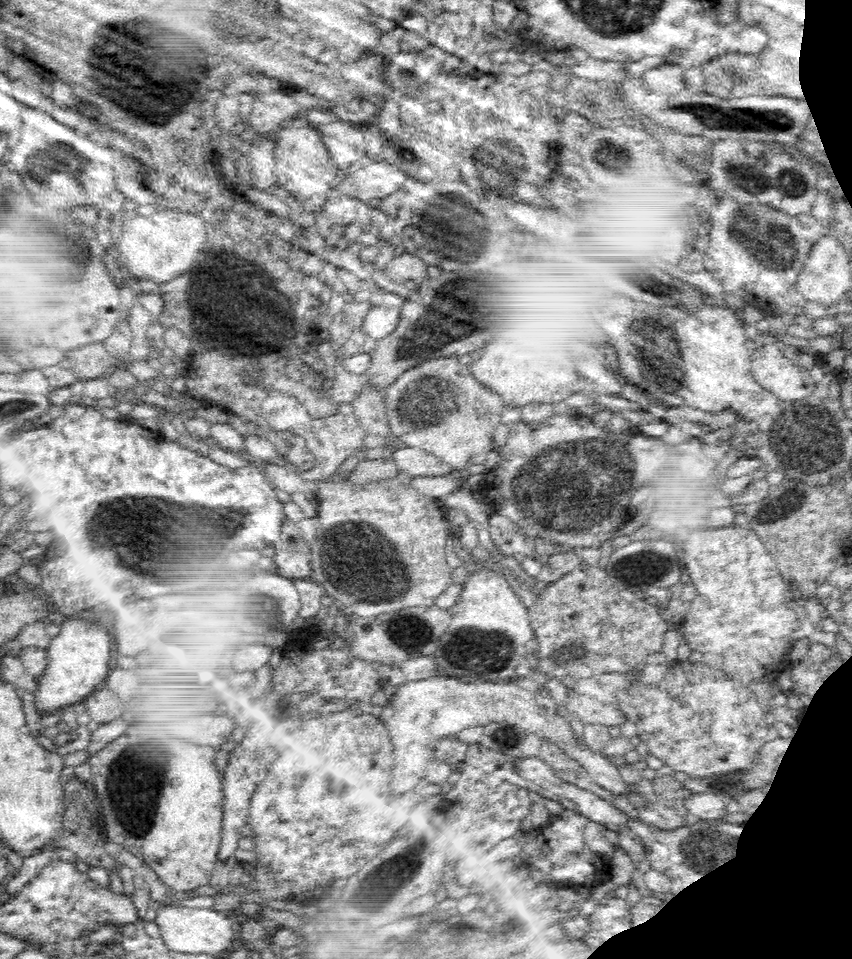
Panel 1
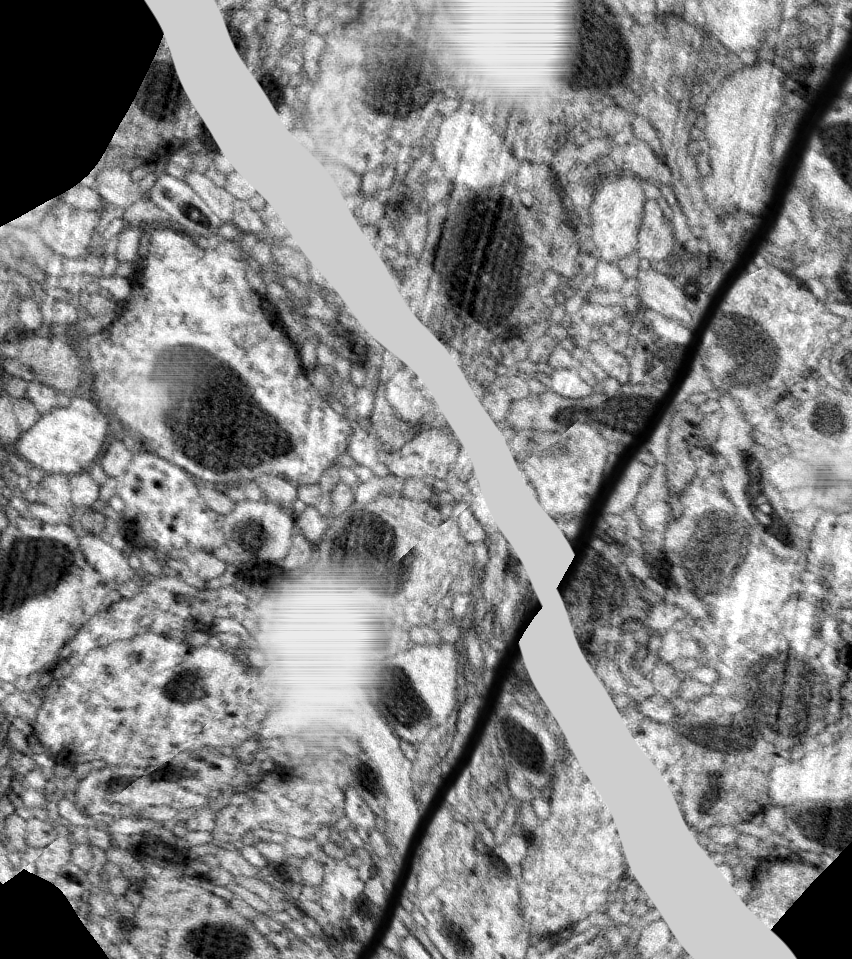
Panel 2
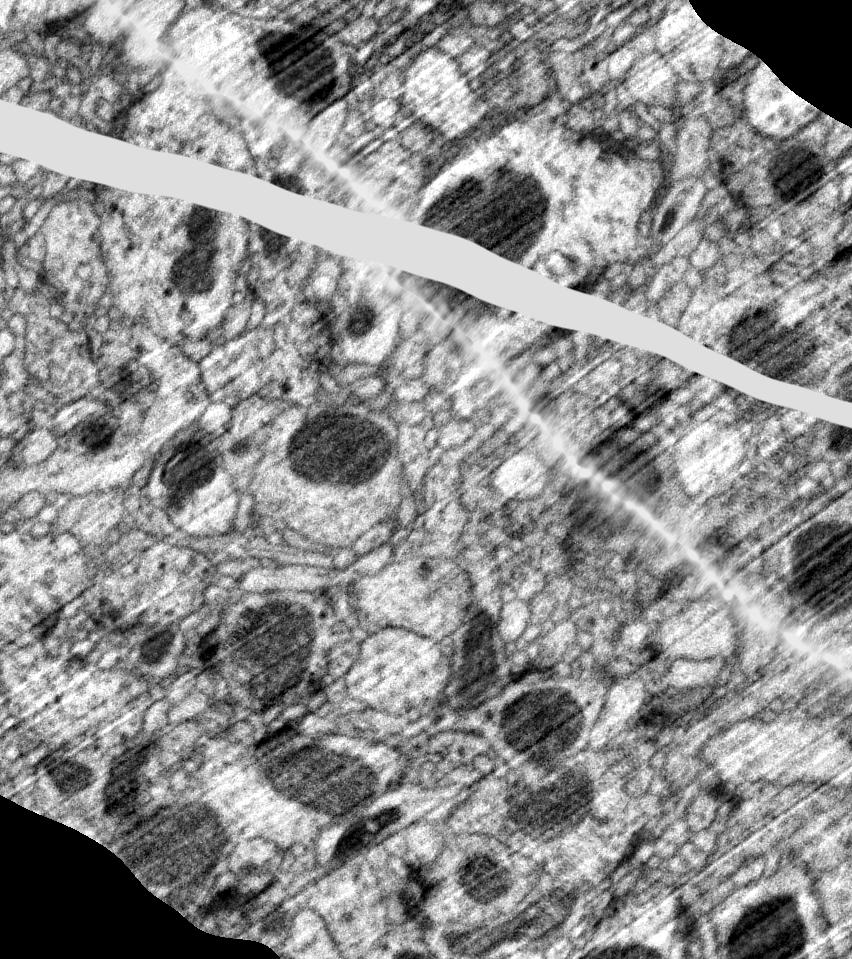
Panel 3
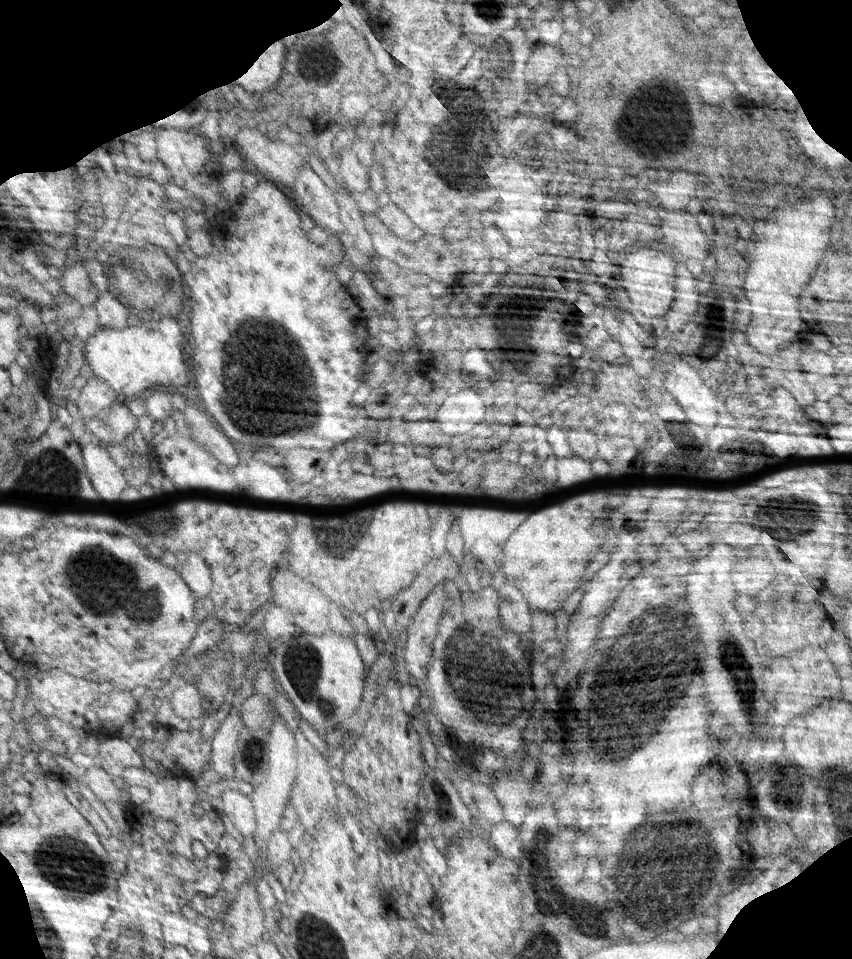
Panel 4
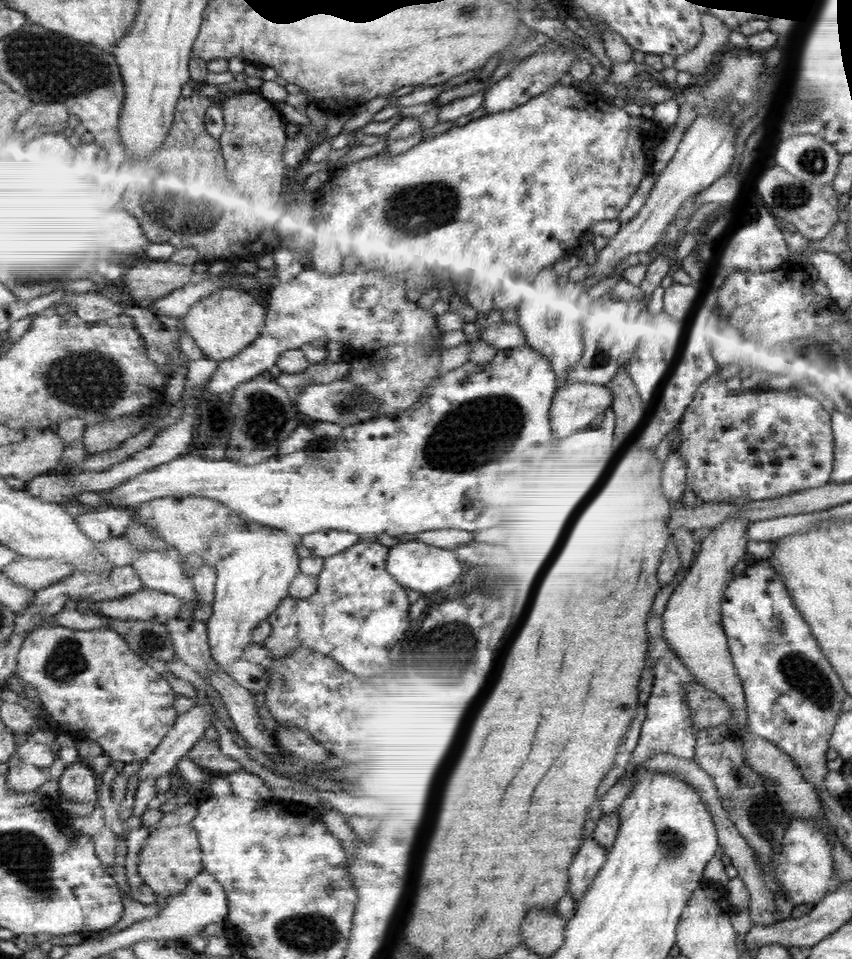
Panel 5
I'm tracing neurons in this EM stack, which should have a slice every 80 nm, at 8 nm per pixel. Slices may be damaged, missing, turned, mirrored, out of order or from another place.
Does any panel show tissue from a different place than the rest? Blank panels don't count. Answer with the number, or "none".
5

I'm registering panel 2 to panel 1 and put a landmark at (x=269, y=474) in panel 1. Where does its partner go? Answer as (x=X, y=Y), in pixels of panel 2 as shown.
(x=354, y=432)

